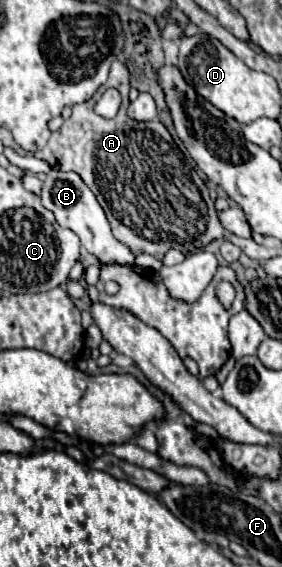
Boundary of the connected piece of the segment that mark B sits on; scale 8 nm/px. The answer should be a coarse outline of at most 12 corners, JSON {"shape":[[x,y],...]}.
{"shape":[[52,168],[40,198],[106,264],[134,264],[76,172]]}

